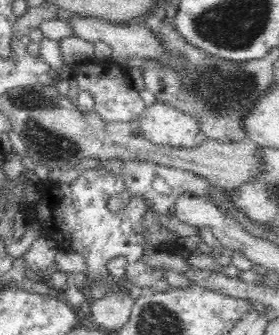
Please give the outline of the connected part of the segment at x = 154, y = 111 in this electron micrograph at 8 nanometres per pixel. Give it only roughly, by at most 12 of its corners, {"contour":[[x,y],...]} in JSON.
{"contour":[[168,103],[138,121],[146,138],[196,147],[207,138],[196,117]]}

